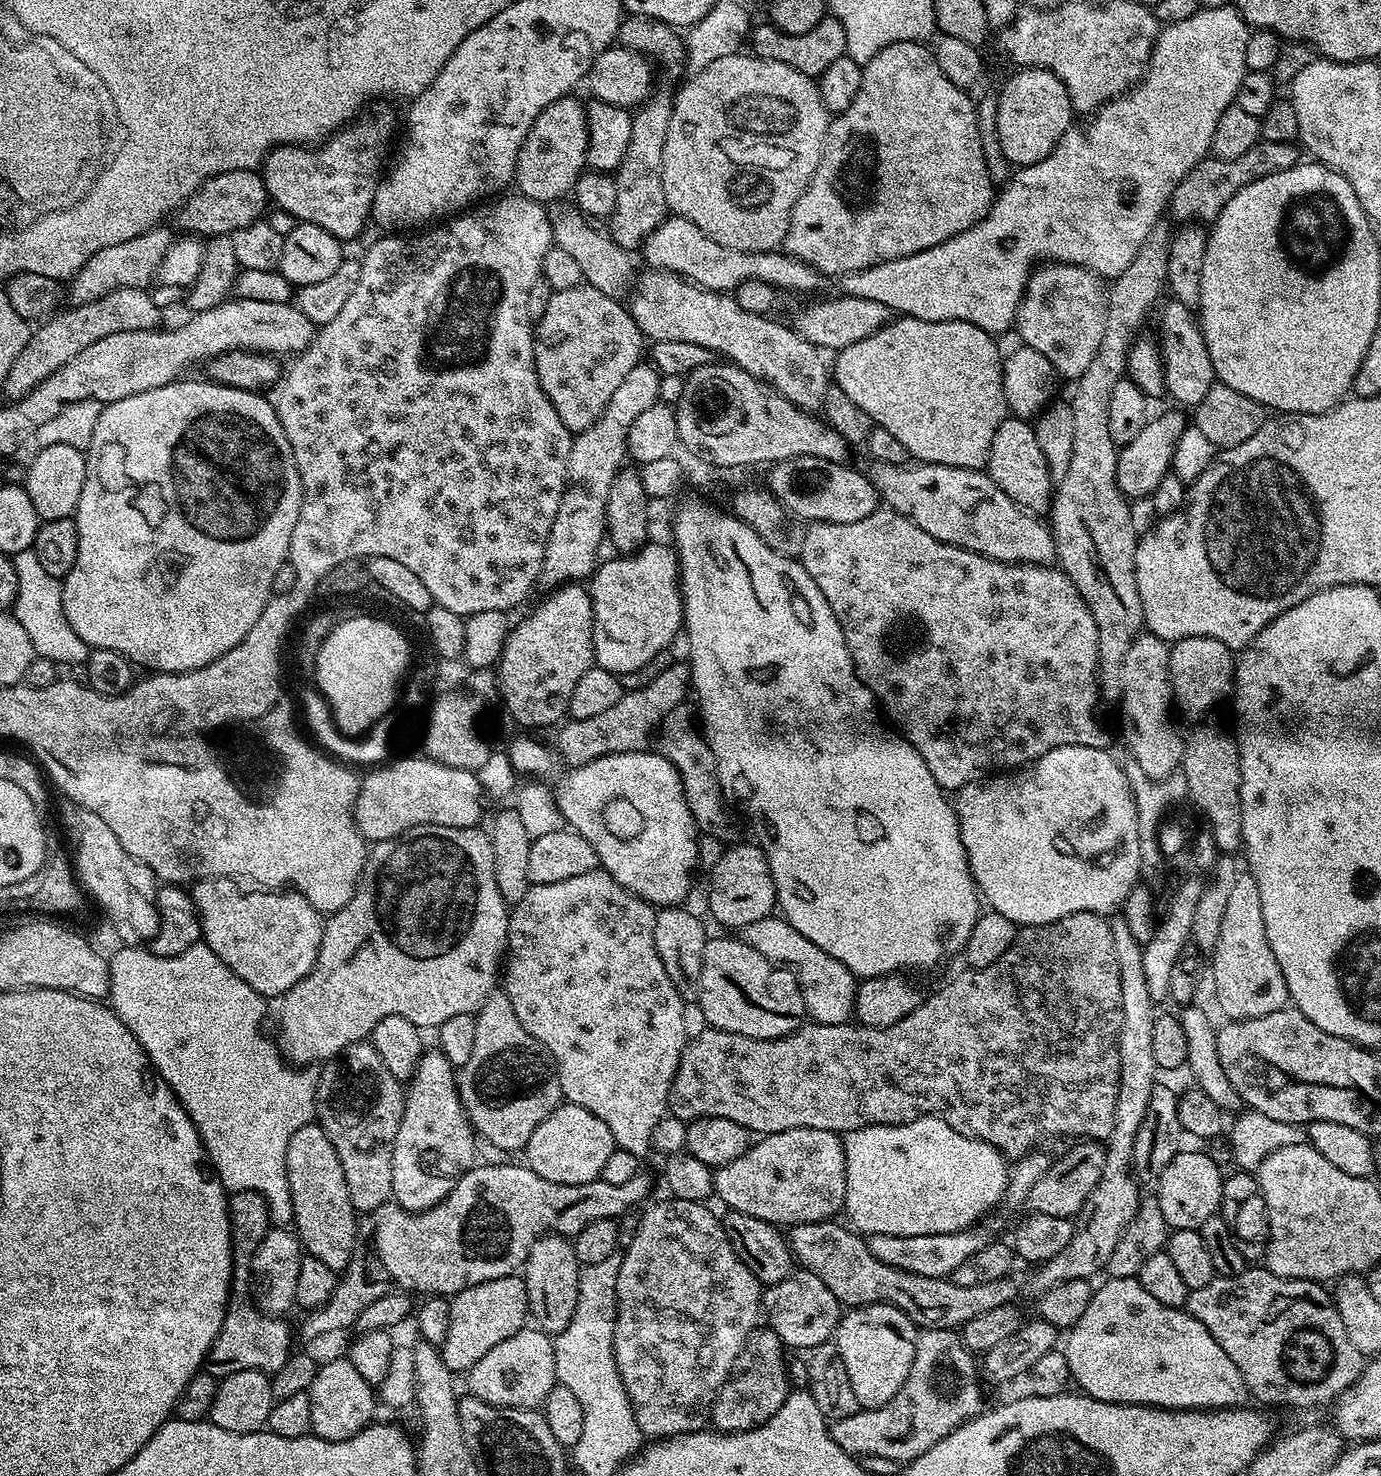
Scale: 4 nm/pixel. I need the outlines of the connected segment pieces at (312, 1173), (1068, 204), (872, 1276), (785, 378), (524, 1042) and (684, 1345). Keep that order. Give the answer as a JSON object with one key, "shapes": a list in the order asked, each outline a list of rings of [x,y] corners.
{"shapes":[[[[313,1122],[294,1130],[294,1138],[286,1146],[286,1170],[290,1182],[290,1198],[292,1199],[292,1224],[294,1235],[300,1241],[301,1249],[307,1255],[318,1258],[325,1266],[330,1266],[338,1274],[343,1273],[354,1258],[352,1252],[356,1248],[356,1219],[358,1213],[350,1198],[350,1190],[346,1190],[346,1178],[342,1174],[342,1162],[338,1162],[338,1150],[330,1142],[330,1138],[320,1129],[319,1123]]],[[[1231,6],[1218,10],[1201,8],[1194,18],[1163,25],[1139,82],[1121,96],[1104,101],[1084,132],[1065,132],[1049,156],[1017,167],[1004,189],[995,193],[988,213],[970,230],[962,230],[962,234],[930,250],[839,277],[839,291],[846,296],[882,302],[892,314],[930,322],[961,320],[999,334],[1015,325],[1016,307],[1024,296],[1028,277],[1041,262],[1073,264],[1101,278],[1120,276],[1134,262],[1134,254],[1146,242],[1146,234],[1165,215],[1178,182],[1211,153],[1218,118],[1233,107],[1238,86],[1242,86],[1249,31],[1250,25]]],[[[831,1219],[794,1224],[787,1238],[795,1263],[803,1271],[822,1278],[822,1282],[830,1286],[830,1294],[834,1294],[845,1309],[861,1308],[867,1304],[889,1304],[902,1310],[906,1318],[915,1322],[917,1329],[956,1330],[970,1322],[970,1318],[978,1318],[978,1314],[987,1314],[997,1306],[1013,1303],[1020,1292],[1020,1284],[1012,1274],[978,1286],[958,1286],[951,1278],[926,1278],[922,1274],[910,1274],[906,1270],[886,1266],[886,1262],[878,1262],[878,1258],[874,1258],[863,1235],[836,1223],[835,1219]]],[[[644,270],[641,276],[639,273],[635,281],[634,292],[635,288],[640,296],[634,297],[630,302],[627,301],[626,307],[639,326],[640,333],[649,341],[694,342],[694,346],[702,346],[717,357],[746,370],[754,378],[766,381],[774,390],[778,390],[778,394],[782,394],[782,398],[794,402],[794,406],[811,413],[823,409],[824,399],[830,387],[830,368],[827,363],[824,365],[825,353],[816,345],[806,342],[806,338],[797,334],[795,327],[788,325],[787,328],[786,325],[772,320],[771,315],[750,314],[750,310],[742,310],[742,306],[738,306],[735,295],[700,288],[691,280],[675,276],[672,272]]],[[[503,990],[492,991],[474,1015],[474,1050],[471,1051],[466,1066],[458,1072],[460,1100],[468,1113],[468,1119],[472,1121],[473,1129],[483,1139],[485,1136],[494,1147],[501,1148],[504,1152],[519,1153],[528,1145],[530,1134],[534,1134],[541,1122],[562,1103],[556,1065],[551,1054],[540,1045],[538,1038],[530,1035],[526,1026],[518,1022],[518,1014],[514,1014],[514,1006],[510,1006],[510,998]]],[[[667,1198],[661,1204],[653,1208],[645,1207],[640,1217],[638,1232],[634,1242],[626,1249],[623,1249],[620,1269],[618,1270],[618,1290],[616,1291],[616,1321],[614,1322],[614,1358],[618,1366],[618,1374],[624,1383],[626,1394],[632,1403],[634,1418],[641,1433],[648,1438],[663,1438],[665,1436],[677,1436],[683,1432],[698,1432],[705,1427],[706,1416],[700,1412],[692,1412],[695,1408],[711,1405],[716,1398],[721,1386],[728,1381],[732,1372],[734,1362],[742,1350],[748,1335],[757,1327],[762,1316],[762,1285],[760,1279],[746,1266],[746,1262],[740,1257],[736,1247],[728,1238],[724,1230],[721,1217],[715,1216],[708,1209],[707,1203],[696,1203],[694,1201],[682,1201],[675,1198]]]]}

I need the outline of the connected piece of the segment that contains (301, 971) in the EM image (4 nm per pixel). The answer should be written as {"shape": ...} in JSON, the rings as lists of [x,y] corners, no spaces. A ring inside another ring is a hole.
{"shape":[[[213,876],[206,880],[197,880],[191,885],[190,895],[192,901],[196,904],[196,911],[200,913],[200,930],[203,943],[208,944],[210,950],[214,950],[216,957],[234,974],[238,974],[238,978],[242,978],[242,982],[249,984],[259,996],[279,998],[283,996],[286,990],[290,990],[290,986],[294,986],[294,982],[298,982],[310,974],[310,970],[318,958],[318,950],[322,946],[322,934],[324,933],[326,923],[325,917],[301,892],[295,890],[252,890],[256,892],[247,892],[246,889],[239,888],[236,884],[239,883],[237,883],[235,879],[227,876]]]}

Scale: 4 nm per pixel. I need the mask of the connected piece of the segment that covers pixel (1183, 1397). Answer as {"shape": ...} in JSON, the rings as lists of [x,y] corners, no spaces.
{"shape":[[[1105,1279],[1105,1284],[1101,1288],[1097,1287],[1093,1291],[1090,1298],[1090,1306],[1086,1306],[1086,1314],[1082,1314],[1082,1318],[1078,1318],[1078,1322],[1067,1333],[1068,1348],[1066,1347],[1066,1355],[1068,1357],[1068,1365],[1072,1371],[1072,1380],[1074,1381],[1081,1393],[1086,1396],[1092,1396],[1095,1400],[1102,1402],[1114,1402],[1115,1404],[1145,1404],[1151,1408],[1194,1408],[1197,1410],[1215,1410],[1218,1408],[1238,1408],[1245,1403],[1244,1399],[1249,1399],[1250,1393],[1242,1374],[1238,1370],[1238,1366],[1234,1366],[1234,1362],[1230,1362],[1230,1358],[1226,1358],[1226,1350],[1222,1350],[1222,1346],[1218,1346],[1218,1342],[1214,1342],[1214,1338],[1210,1334],[1210,1330],[1206,1330],[1206,1326],[1202,1326],[1202,1322],[1198,1322],[1184,1308],[1171,1308],[1162,1302],[1158,1302],[1158,1298],[1146,1294],[1146,1290],[1140,1285],[1139,1279],[1130,1280],[1114,1280]]]}

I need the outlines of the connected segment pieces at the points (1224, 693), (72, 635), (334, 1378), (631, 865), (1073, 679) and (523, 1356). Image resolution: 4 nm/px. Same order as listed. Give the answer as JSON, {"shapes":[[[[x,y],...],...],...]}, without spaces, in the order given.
{"shapes":[[[[1182,638],[1169,647],[1170,682],[1175,707],[1190,719],[1196,720],[1204,716],[1219,700],[1229,699],[1234,688],[1236,660],[1233,649],[1228,648],[1218,638]]],[[[32,549],[15,553],[12,561],[16,576],[16,598],[13,601],[12,612],[29,635],[36,656],[45,657],[57,664],[85,663],[90,649],[78,638],[76,631],[70,626],[65,616],[65,611],[62,610],[61,581],[42,569],[42,564],[38,562],[38,556]]],[[[347,1358],[328,1360],[325,1364],[323,1361],[316,1369],[307,1393],[310,1398],[311,1435],[323,1440],[345,1440],[373,1423],[375,1416],[372,1415],[376,1412],[376,1404],[378,1405],[377,1393],[374,1391],[373,1385],[368,1384],[366,1378],[362,1378],[362,1374],[358,1374],[358,1370],[354,1370],[354,1366],[350,1366]]],[[[645,750],[643,752],[627,752],[626,754],[614,754],[613,756],[603,756],[597,760],[591,760],[585,764],[578,764],[567,769],[568,773],[554,785],[554,795],[557,810],[563,816],[563,823],[572,831],[582,834],[590,846],[594,846],[596,859],[599,867],[606,871],[618,881],[619,884],[632,895],[640,897],[647,904],[653,906],[680,906],[685,903],[688,896],[688,887],[692,884],[692,867],[697,867],[696,845],[698,843],[698,829],[696,819],[690,814],[688,803],[684,797],[684,787],[680,781],[678,770],[666,757],[660,755],[656,750]]],[[[891,510],[881,511],[862,522],[830,522],[817,520],[809,523],[802,538],[800,565],[814,578],[822,598],[830,602],[838,626],[846,638],[850,658],[858,678],[872,692],[879,711],[890,721],[891,727],[909,740],[922,754],[922,762],[930,766],[934,782],[952,794],[965,788],[972,780],[979,780],[989,774],[1000,774],[1005,770],[1019,770],[1055,748],[1062,746],[1090,746],[1107,749],[1108,732],[1096,717],[1096,670],[1101,667],[1098,656],[1098,626],[1094,626],[1094,614],[1086,606],[1082,594],[1070,582],[1068,575],[1059,567],[1046,564],[1003,564],[982,554],[974,554],[965,548],[950,546],[930,538],[910,518]]],[[[526,1326],[518,1334],[510,1334],[504,1342],[498,1342],[494,1350],[482,1354],[474,1367],[466,1373],[467,1391],[482,1402],[503,1408],[539,1409],[546,1394],[557,1384],[556,1345],[549,1333],[535,1326]]]]}

